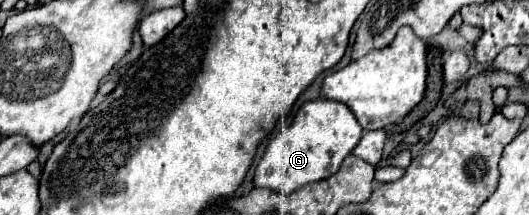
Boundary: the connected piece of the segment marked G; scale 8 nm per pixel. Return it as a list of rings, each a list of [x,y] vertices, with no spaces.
[[[311,100],[305,102],[293,124],[283,127],[275,134],[263,158],[255,170],[255,186],[273,188],[281,194],[291,194],[293,190],[329,178],[339,170],[339,164],[345,156],[351,154],[355,144],[359,144],[363,136],[363,128],[359,126],[353,112],[337,100]]]

